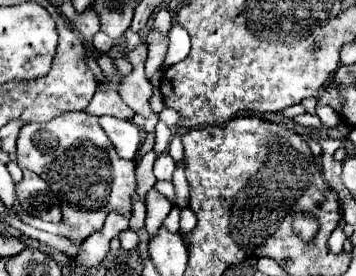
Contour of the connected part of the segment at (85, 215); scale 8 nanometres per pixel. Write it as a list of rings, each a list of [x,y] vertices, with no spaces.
[[[67,112],[63,116],[57,116],[51,122],[37,122],[37,124],[25,124],[17,138],[17,164],[21,168],[33,170],[39,174],[55,192],[55,196],[61,200],[61,214],[63,224],[69,224],[73,232],[65,236],[73,244],[81,244],[85,238],[89,238],[93,232],[103,228],[105,216],[109,212],[121,212],[123,216],[133,214],[133,196],[135,196],[135,164],[133,160],[121,160],[117,152],[111,146],[111,140],[99,126],[99,118],[85,114],[85,112]]]

